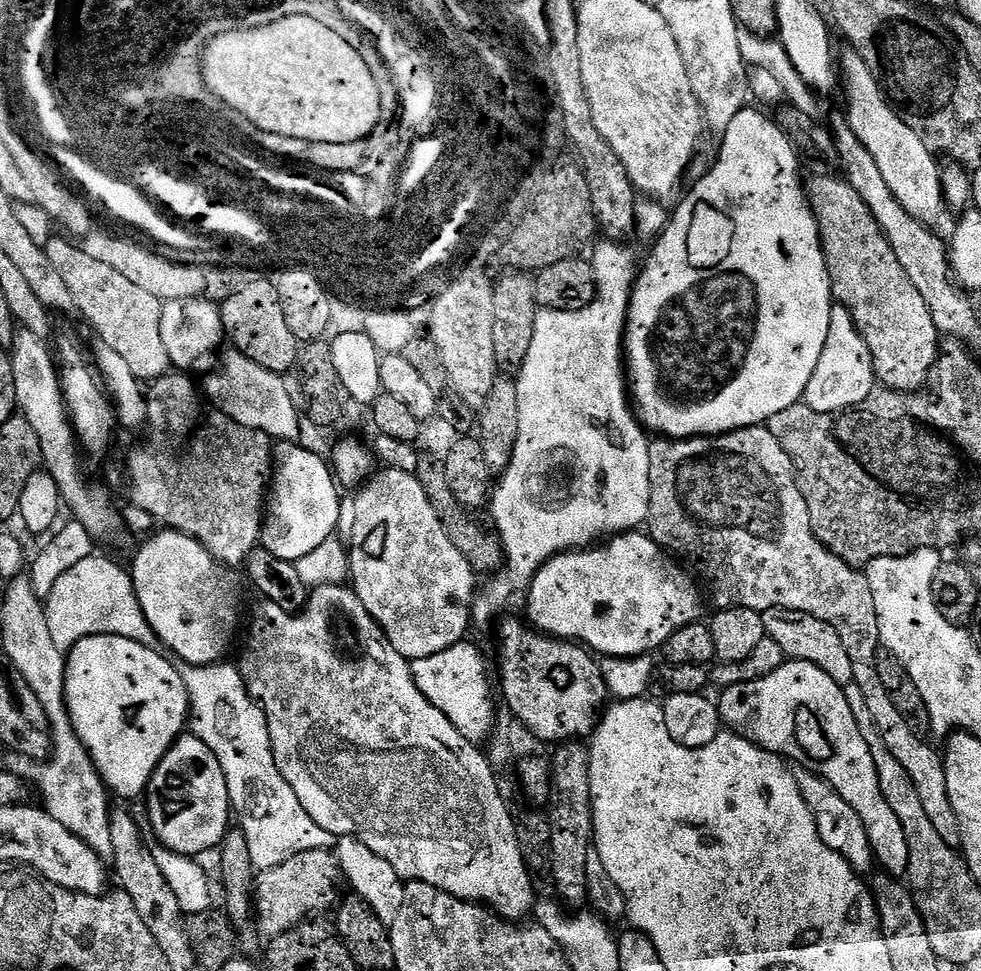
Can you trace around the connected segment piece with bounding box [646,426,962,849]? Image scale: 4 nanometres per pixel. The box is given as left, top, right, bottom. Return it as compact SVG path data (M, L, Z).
M757 426L739 428L724 436L691 436L689 440L656 438L649 443L648 449L650 510L646 521L647 535L665 552L679 557L702 584L704 579L717 609L753 608L762 614L771 608L785 608L822 618L822 622L838 630L842 646L846 646L846 654L850 654L850 662L854 662L854 682L866 697L866 706L874 717L874 726L878 726L878 734L882 734L882 742L886 742L886 750L890 750L890 754L902 762L902 770L910 774L910 782L914 782L918 799L934 830L938 830L942 837L942 842L959 849L962 830L958 826L958 814L954 814L954 806L950 806L950 794L946 792L944 757L912 729L911 722L892 701L876 669L876 651L879 653L882 645L878 634L878 614L874 610L874 594L867 575L859 567L835 556L814 534L806 498L796 484L796 468L792 465L790 454L782 450L778 438L770 434L768 427Z

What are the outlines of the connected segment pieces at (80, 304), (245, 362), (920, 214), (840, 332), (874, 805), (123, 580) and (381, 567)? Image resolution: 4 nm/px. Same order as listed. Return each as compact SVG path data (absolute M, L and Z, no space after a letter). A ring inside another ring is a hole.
M52 238L43 250L54 270L66 281L75 311L80 311L92 323L93 330L100 335L99 343L110 346L110 350L115 350L129 364L134 378L141 382L159 380L170 368L166 346L162 343L162 310L154 307L152 296L146 290L134 286L118 270L90 258L79 243L68 240Z
M235 350L226 352L222 356L222 366L203 377L203 395L234 422L247 428L262 430L276 442L295 441L299 437L296 435L300 432L300 416L296 413L297 401L294 396L292 401L292 396L284 385L285 377L281 373L258 366L258 362L250 362L246 354Z
M848 50L844 60L842 56L842 88L844 84L844 100L848 103L846 122L854 130L854 134L874 154L874 162L878 162L878 170L882 178L886 178L886 186L894 190L894 198L906 206L914 218L925 222L933 222L946 208L943 186L941 184L941 165L936 165L937 157L926 146L926 142L906 122L902 122L900 113L892 107L891 100L884 93L879 76L870 70L859 51Z
M833 303L830 314L830 334L826 334L826 346L822 346L822 358L818 358L818 366L814 366L814 374L810 374L810 382L804 391L803 404L810 406L810 410L819 412L845 412L847 408L856 408L864 403L876 383L876 371L872 365L870 346L866 346L850 310L846 310L841 304Z
M788 660L774 674L730 686L719 695L719 714L725 729L793 765L815 772L834 786L854 806L854 814L862 818L875 863L881 864L891 877L907 877L910 846L906 846L906 830L902 830L902 822L898 822L890 802L882 795L874 754L870 754L870 746L866 746L866 738L858 730L854 710L850 710L841 684L834 682L826 670L814 666L814 662Z
M94 554L90 558L82 558L78 566L66 570L66 574L54 582L54 590L50 590L44 610L50 635L58 645L58 650L65 654L82 642L82 638L91 636L125 636L149 646L157 643L150 622L146 622L142 614L129 569L125 565L123 568L115 564L108 556Z
M388 468L385 472L379 472L377 471L368 483L355 493L355 496L357 495L356 501L352 504L352 544L350 543L348 553L350 587L358 594L362 606L366 606L369 614L376 619L390 647L398 650L398 654L402 654L410 662L418 658L430 658L434 654L442 654L442 650L461 643L467 637L464 635L468 632L468 624L470 625L470 605L474 599L474 591L478 586L478 584L476 585L478 576L473 572L470 562L466 562L462 550L458 550L458 546L454 546L450 534L444 528L444 523L440 521L439 513L430 502L426 490L422 490L420 479L411 471L403 472L400 468Z

